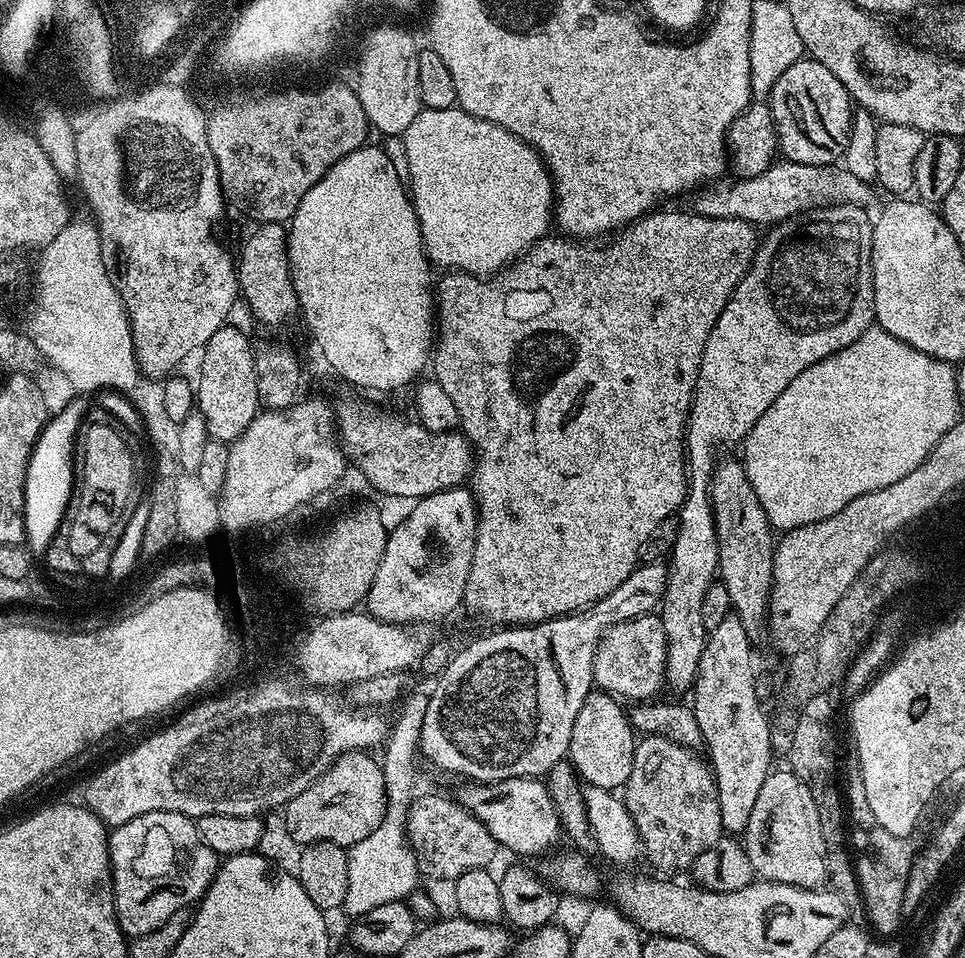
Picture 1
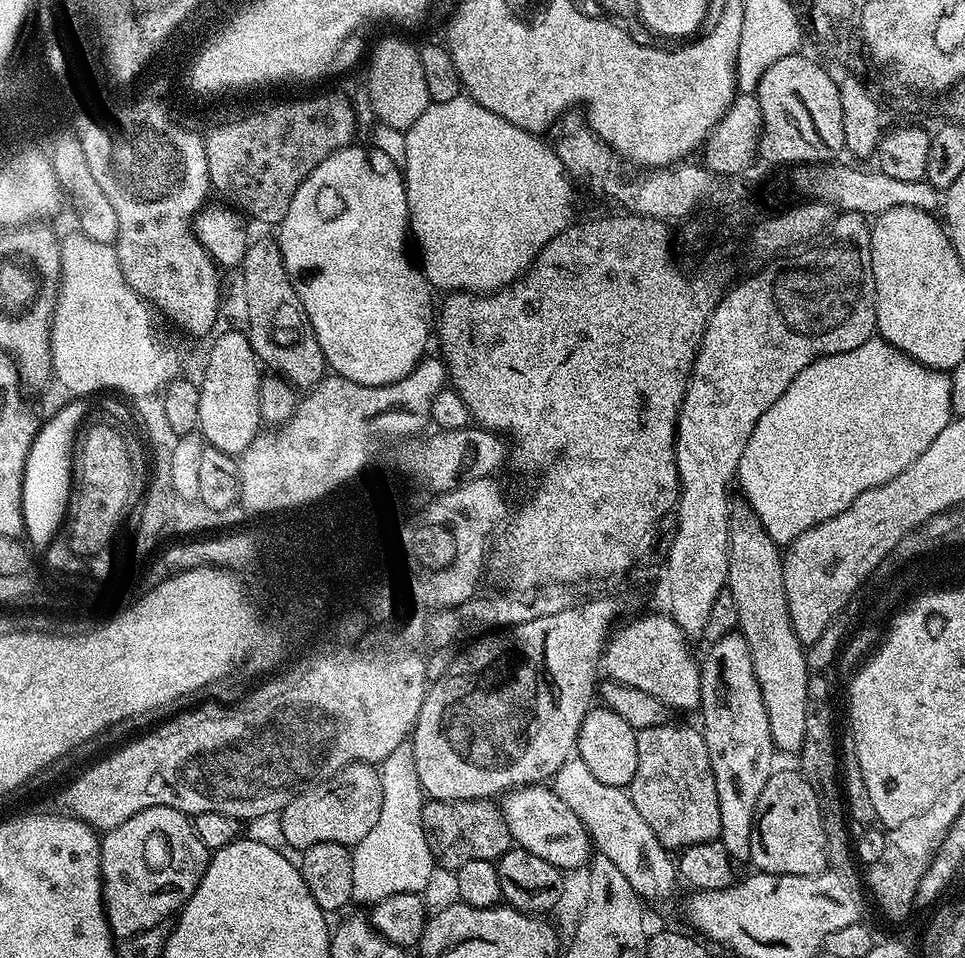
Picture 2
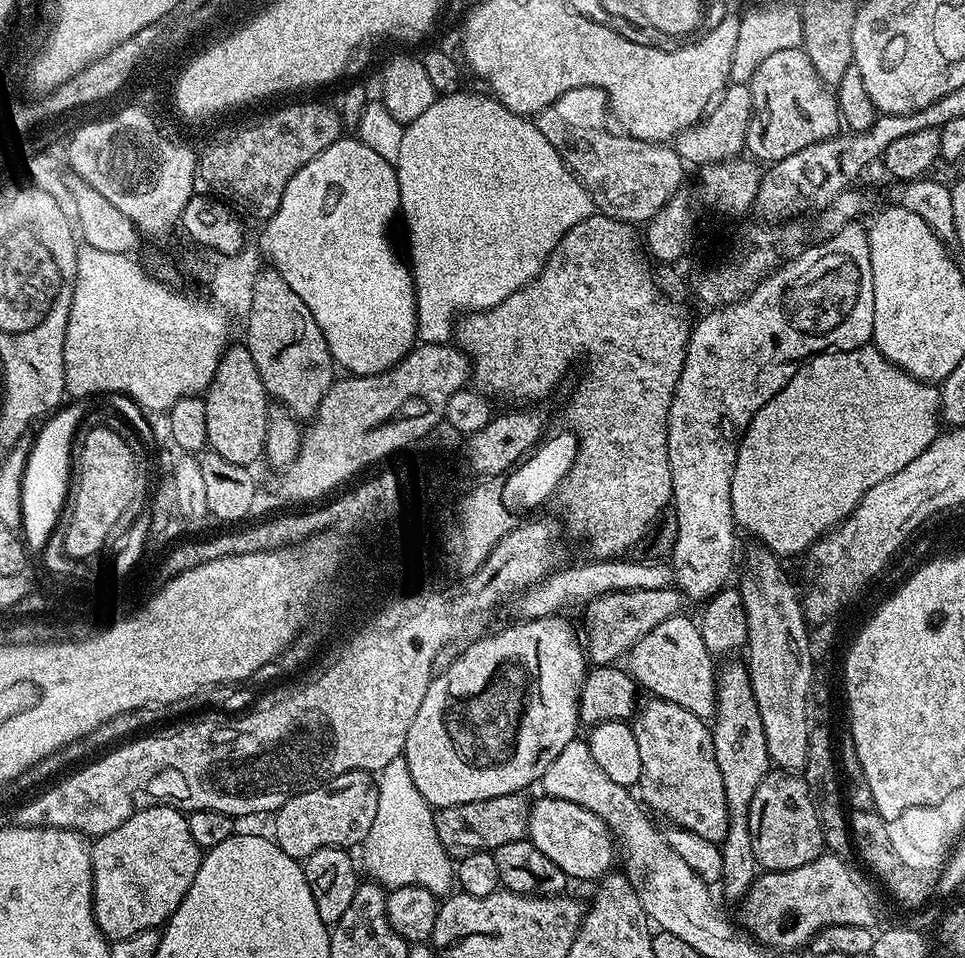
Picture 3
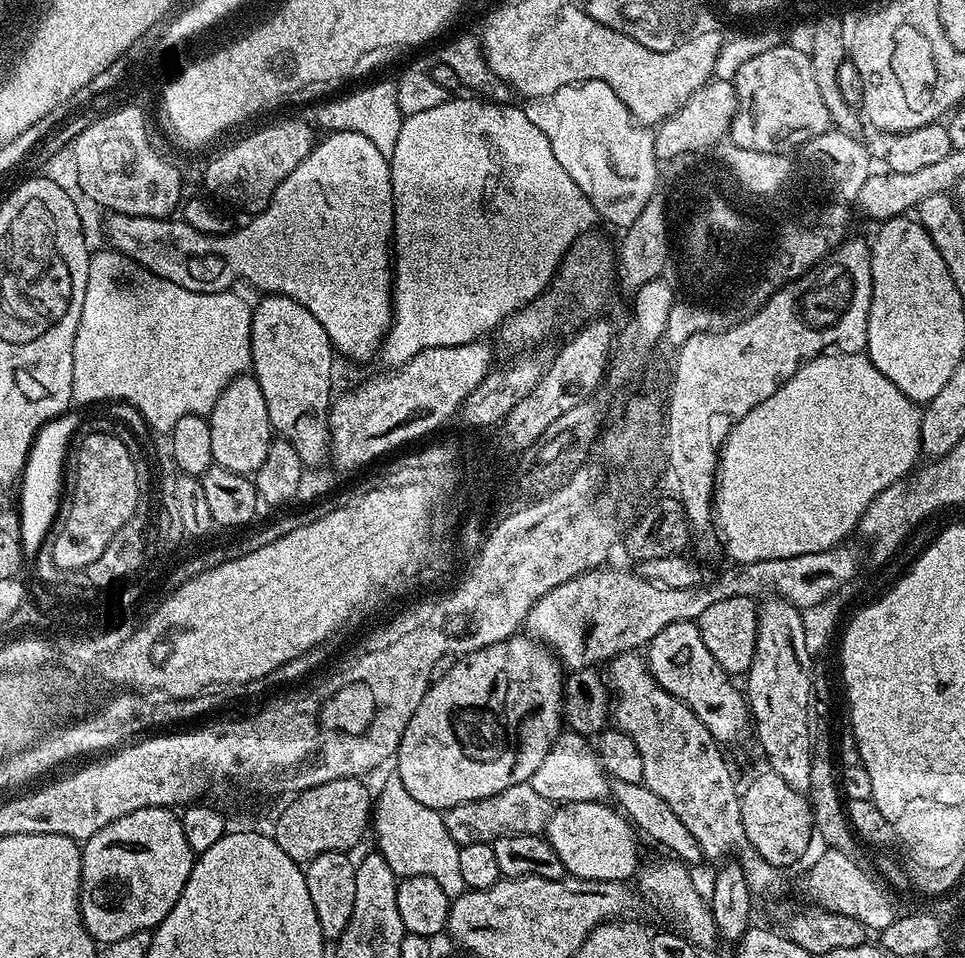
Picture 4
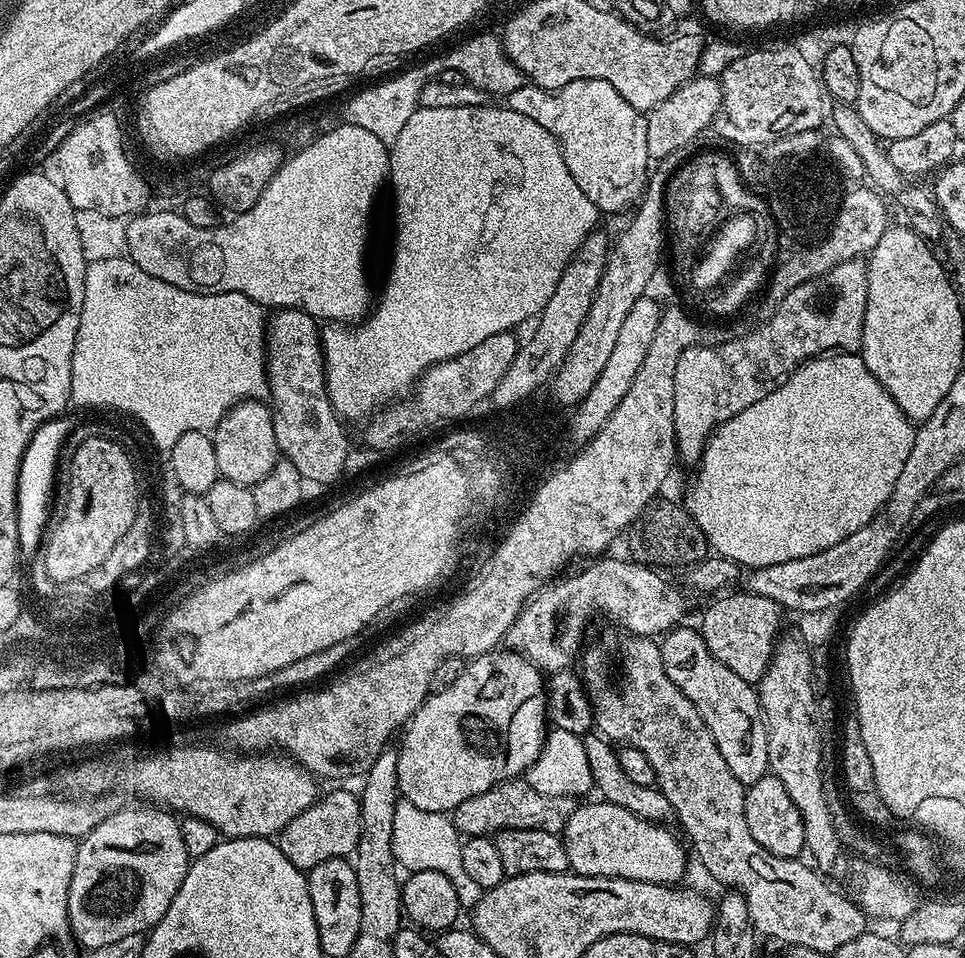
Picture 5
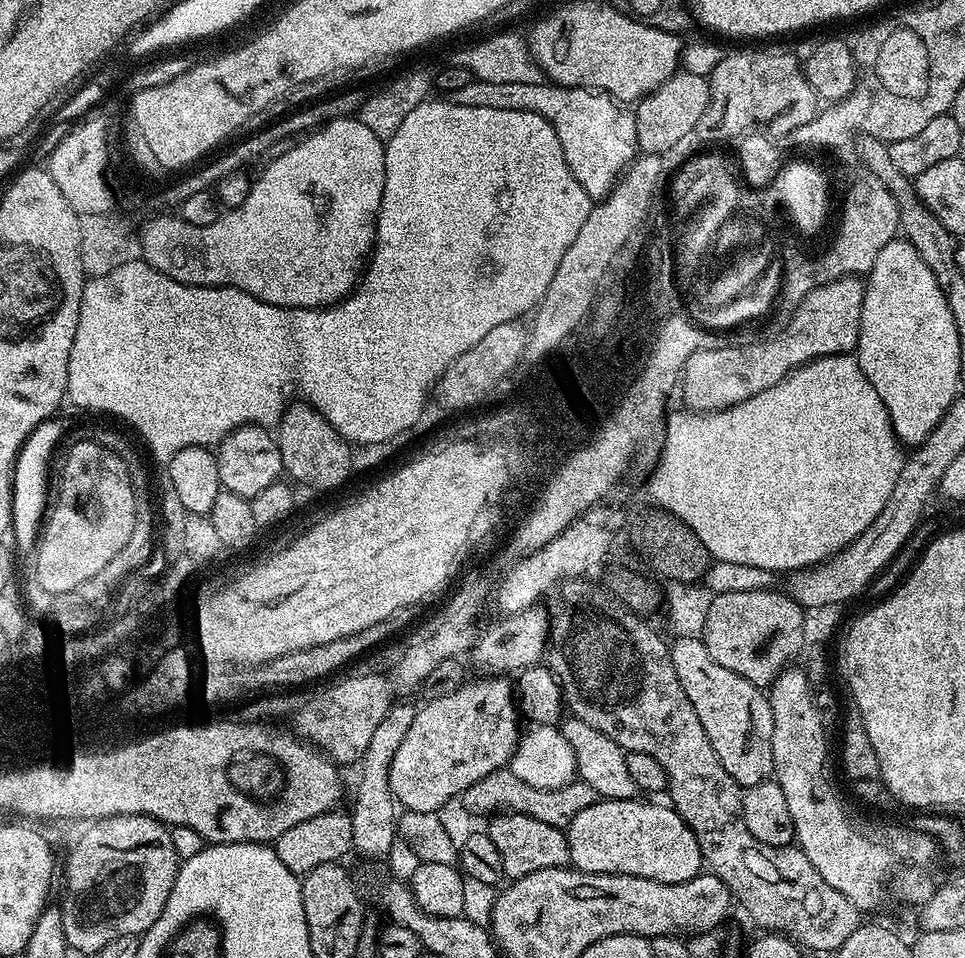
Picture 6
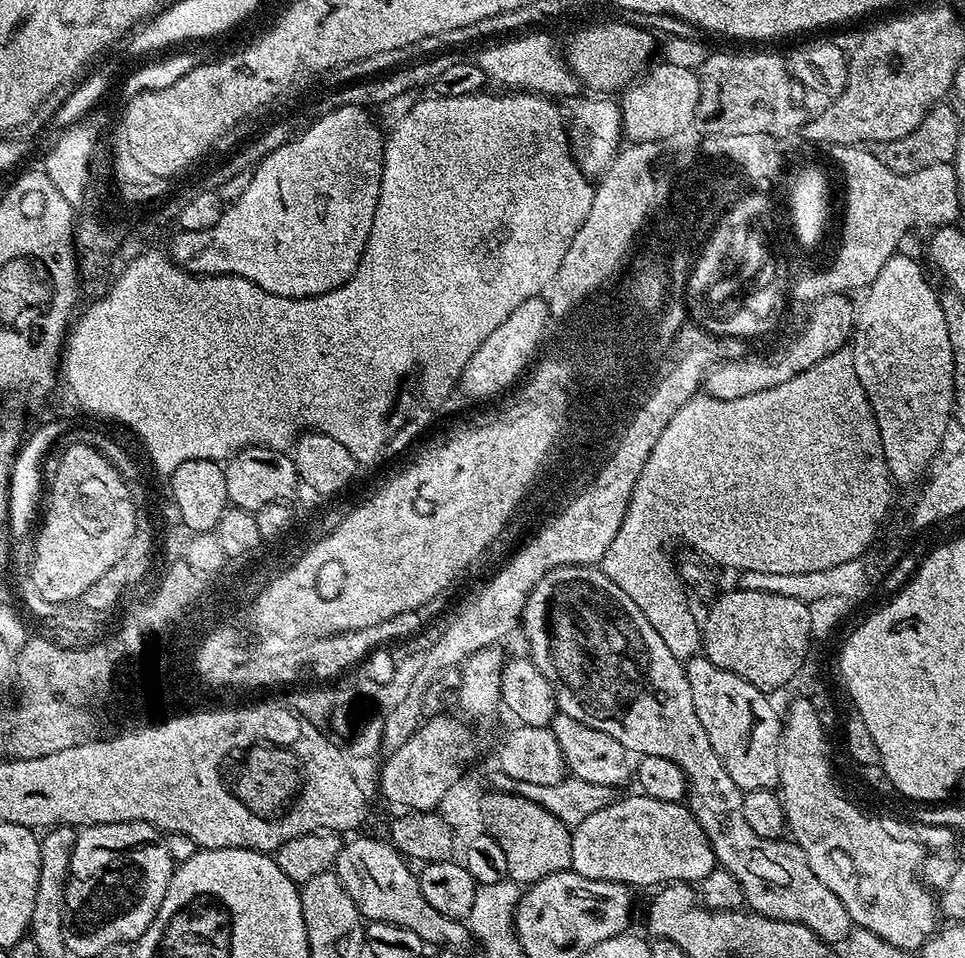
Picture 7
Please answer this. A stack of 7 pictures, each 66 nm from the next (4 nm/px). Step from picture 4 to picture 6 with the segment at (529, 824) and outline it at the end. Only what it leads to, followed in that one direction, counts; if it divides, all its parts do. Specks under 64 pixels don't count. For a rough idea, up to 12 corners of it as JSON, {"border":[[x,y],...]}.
{"border":[[507,767],[458,798],[488,818],[517,812],[567,829],[597,799],[579,778],[538,790]]}

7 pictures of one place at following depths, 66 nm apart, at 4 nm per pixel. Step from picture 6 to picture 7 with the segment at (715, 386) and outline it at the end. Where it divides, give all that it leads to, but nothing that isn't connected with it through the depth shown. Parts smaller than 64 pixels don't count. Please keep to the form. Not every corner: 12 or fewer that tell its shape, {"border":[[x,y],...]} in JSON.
{"border":[[838,292],[811,305],[769,360],[721,360],[703,391],[746,398],[790,382],[851,341],[858,308]]}

